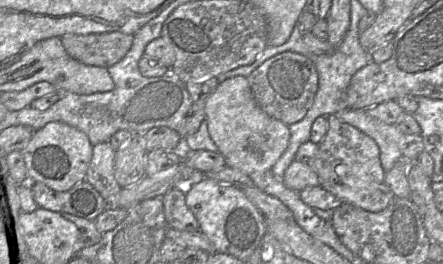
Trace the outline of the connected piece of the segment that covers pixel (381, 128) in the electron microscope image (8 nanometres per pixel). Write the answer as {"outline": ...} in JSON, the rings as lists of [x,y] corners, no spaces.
{"outline":[[[347,108],[335,115],[342,122],[348,123],[371,137],[380,150],[380,161],[388,172],[402,159],[401,138],[403,133],[395,124],[387,124],[370,116],[366,109]]]}

